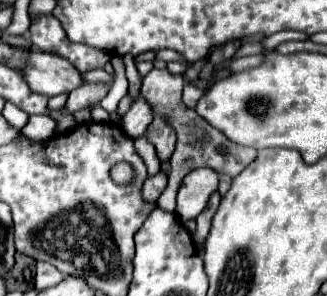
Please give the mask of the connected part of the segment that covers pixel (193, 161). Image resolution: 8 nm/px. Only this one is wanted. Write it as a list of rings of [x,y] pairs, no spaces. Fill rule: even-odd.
[[[153,68],[143,78],[141,92],[139,92],[139,98],[143,98],[153,108],[153,114],[163,116],[167,120],[167,124],[173,126],[173,130],[177,132],[177,146],[175,146],[175,152],[171,156],[167,192],[163,192],[157,200],[157,206],[161,210],[167,210],[167,212],[175,212],[177,188],[179,188],[179,184],[181,184],[181,180],[187,172],[191,172],[195,168],[201,168],[201,166],[207,166],[207,168],[213,168],[219,174],[227,174],[227,176],[233,178],[257,156],[257,150],[247,148],[247,146],[239,146],[239,144],[227,140],[217,128],[213,128],[209,122],[205,122],[193,108],[187,108],[181,100],[183,86],[185,86],[183,76],[173,76],[169,70]]]

